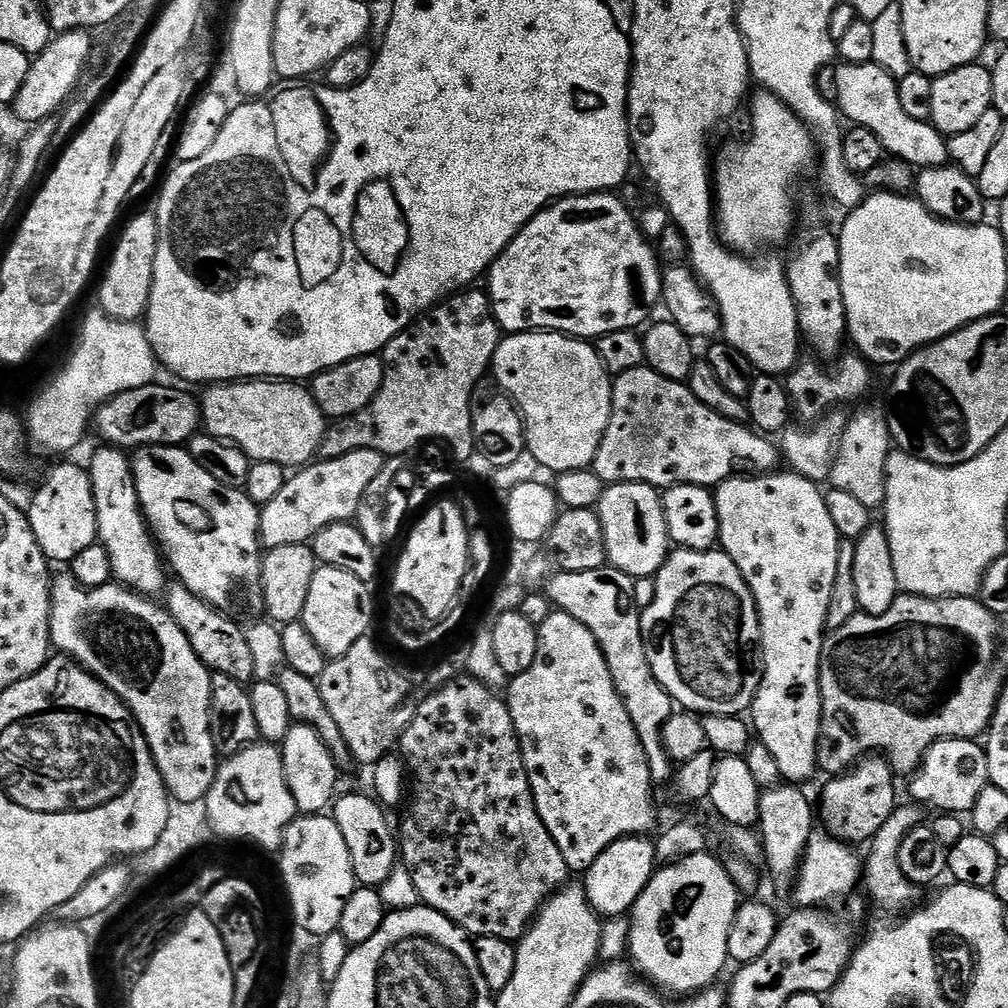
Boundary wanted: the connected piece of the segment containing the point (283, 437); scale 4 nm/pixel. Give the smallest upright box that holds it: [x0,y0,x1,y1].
[200,378,326,470]

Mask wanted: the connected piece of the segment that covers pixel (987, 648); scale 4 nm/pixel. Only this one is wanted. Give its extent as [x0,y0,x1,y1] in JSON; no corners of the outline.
[816,594,1001,777]

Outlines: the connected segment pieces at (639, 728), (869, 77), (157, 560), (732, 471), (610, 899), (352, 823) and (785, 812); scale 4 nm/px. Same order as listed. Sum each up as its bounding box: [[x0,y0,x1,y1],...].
[[546,566,674,786],[834,64,949,169],[90,446,166,597],[591,366,782,490],[582,836,657,918],[334,795,398,886],[758,782,814,888]]

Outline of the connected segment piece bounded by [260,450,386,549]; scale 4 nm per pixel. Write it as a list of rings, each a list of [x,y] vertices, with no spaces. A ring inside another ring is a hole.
[[[354,450],[354,454],[342,454],[342,458],[329,460],[317,459],[287,477],[279,494],[260,508],[260,542],[265,549],[278,546],[294,546],[308,544],[326,526],[343,524],[351,521],[358,510],[358,502],[362,502],[362,494],[366,494],[366,486],[378,478],[384,469],[386,457],[374,450]]]

